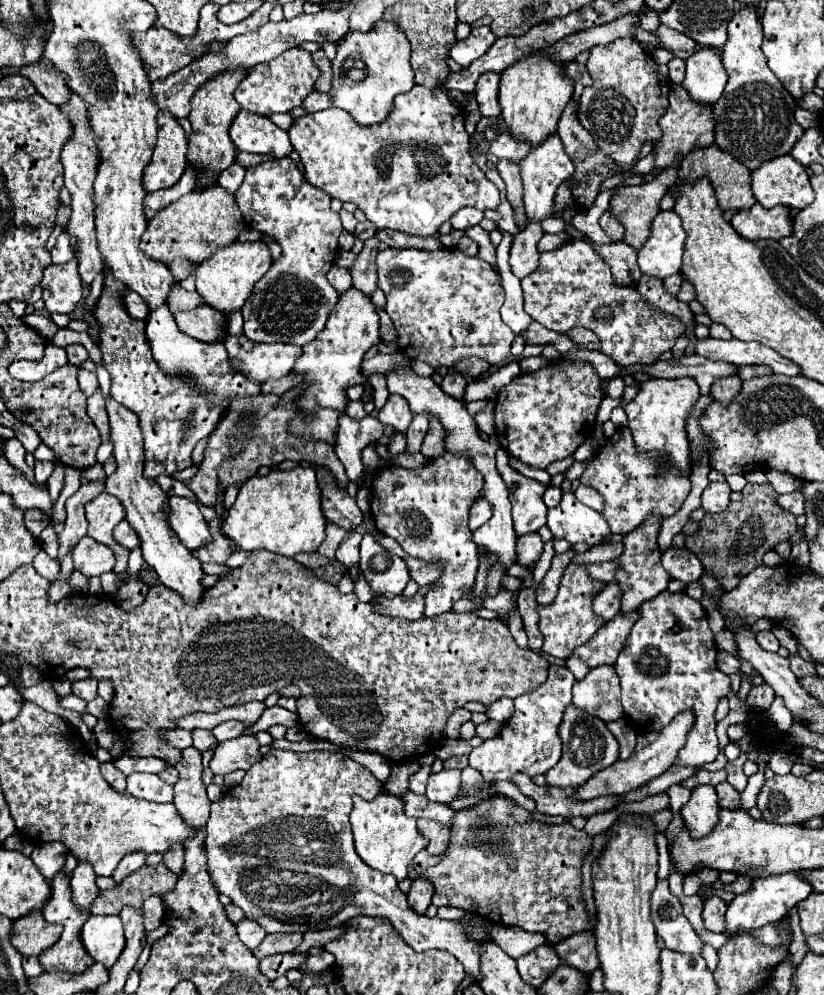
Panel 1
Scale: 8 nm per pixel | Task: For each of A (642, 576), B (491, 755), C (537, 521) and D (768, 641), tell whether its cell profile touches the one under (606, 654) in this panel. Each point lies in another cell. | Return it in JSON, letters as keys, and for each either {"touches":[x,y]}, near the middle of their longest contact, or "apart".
{"A":{"touches":[627,613]},"B":{"touches":[571,672]},"C":"apart","D":"apart"}

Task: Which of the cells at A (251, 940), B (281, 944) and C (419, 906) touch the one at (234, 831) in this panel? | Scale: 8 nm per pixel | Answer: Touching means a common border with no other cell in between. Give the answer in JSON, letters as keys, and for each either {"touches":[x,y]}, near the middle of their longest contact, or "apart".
{"A":{"touches":[258,924]},"B":{"touches":[285,932]},"C":{"touches":[412,908]}}

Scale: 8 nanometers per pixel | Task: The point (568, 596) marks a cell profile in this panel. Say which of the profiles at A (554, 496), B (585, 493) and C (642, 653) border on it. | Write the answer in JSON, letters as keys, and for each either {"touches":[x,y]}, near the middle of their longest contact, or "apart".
{"A":"apart","B":"apart","C":"apart"}

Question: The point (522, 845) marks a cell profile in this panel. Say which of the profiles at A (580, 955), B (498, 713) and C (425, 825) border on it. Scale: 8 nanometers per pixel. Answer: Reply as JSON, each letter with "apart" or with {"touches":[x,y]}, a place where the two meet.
{"A":{"touches":[567,937]},"B":"apart","C":{"touches":[449,841]}}

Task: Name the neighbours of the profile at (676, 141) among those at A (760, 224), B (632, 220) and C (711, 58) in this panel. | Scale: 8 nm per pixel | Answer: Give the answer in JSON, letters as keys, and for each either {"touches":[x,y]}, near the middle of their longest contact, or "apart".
{"A":"apart","B":{"touches":[671,165]},"C":{"touches":[692,99]}}

